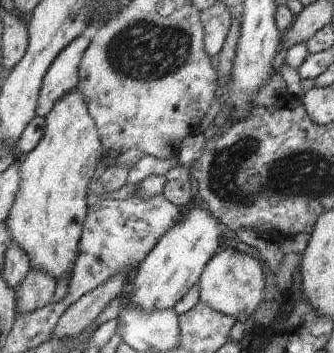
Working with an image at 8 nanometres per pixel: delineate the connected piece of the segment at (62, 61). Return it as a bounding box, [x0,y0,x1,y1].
[35,36,90,117]

